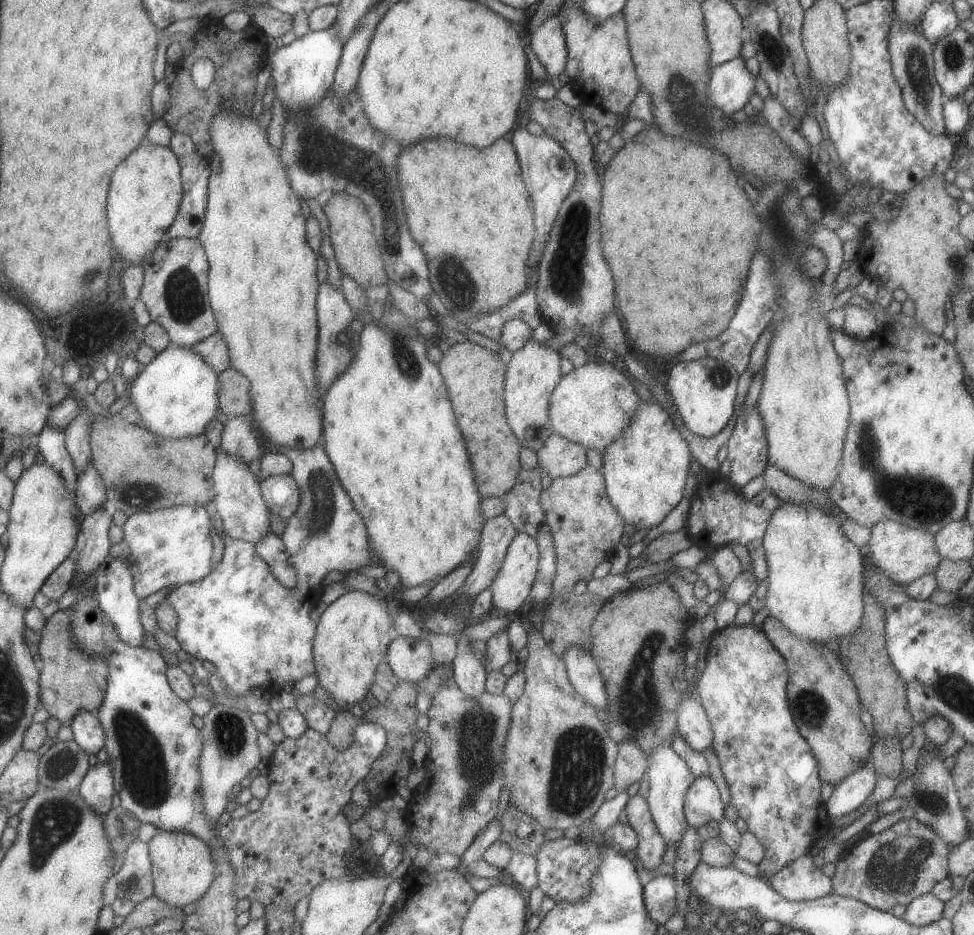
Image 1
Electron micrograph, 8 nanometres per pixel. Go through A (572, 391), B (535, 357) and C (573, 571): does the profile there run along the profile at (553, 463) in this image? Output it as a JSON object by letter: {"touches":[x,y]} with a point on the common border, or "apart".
{"A":{"touches":[569,440]},"B":{"touches":[544,442]},"C":{"touches":[569,475]}}

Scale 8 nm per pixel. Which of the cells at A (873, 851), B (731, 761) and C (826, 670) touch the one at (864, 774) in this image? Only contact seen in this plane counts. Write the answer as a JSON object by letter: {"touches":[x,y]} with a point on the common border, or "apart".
{"A":"apart","B":{"touches":[826,810]},"C":{"touches":[850,773]}}

